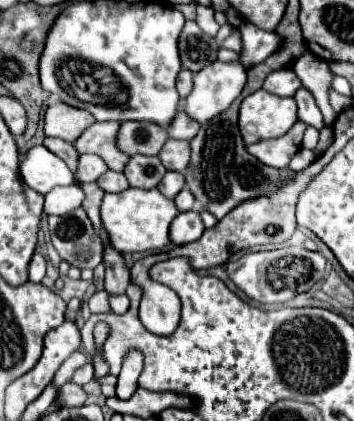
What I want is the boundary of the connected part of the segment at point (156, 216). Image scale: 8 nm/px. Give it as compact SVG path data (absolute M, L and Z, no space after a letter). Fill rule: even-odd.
M128 188L120 194L104 194L100 214L112 248L124 254L124 252L148 252L164 248L170 242L168 226L172 218L178 214L178 210L174 202L164 198L156 188L152 190Z

